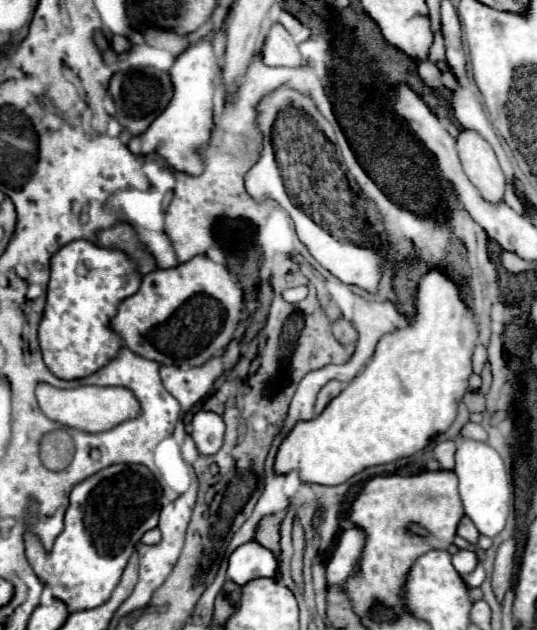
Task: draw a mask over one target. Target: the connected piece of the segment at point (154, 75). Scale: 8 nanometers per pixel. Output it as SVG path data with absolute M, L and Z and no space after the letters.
M142 66L130 68L128 72L116 72L110 78L110 96L116 104L114 118L130 136L144 134L150 128L150 122L154 122L154 118L158 118L158 114L162 114L162 110L166 108L166 102L170 102L170 94L174 94L174 88L170 86L168 70Z

